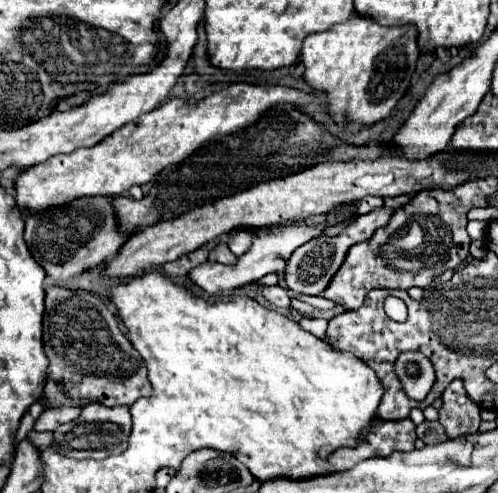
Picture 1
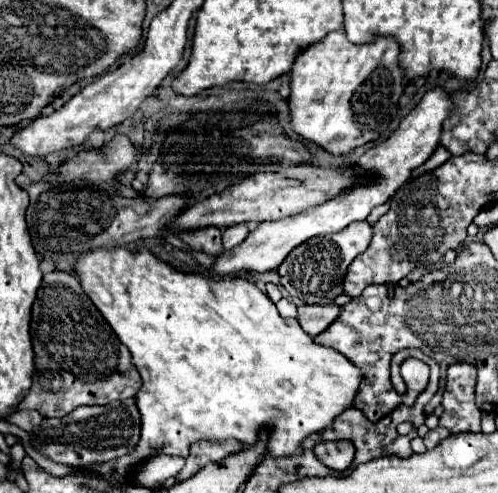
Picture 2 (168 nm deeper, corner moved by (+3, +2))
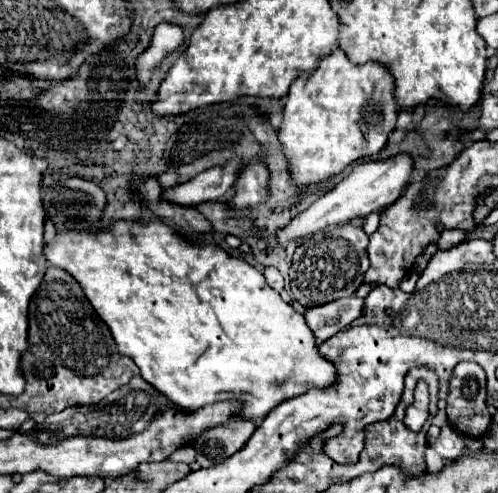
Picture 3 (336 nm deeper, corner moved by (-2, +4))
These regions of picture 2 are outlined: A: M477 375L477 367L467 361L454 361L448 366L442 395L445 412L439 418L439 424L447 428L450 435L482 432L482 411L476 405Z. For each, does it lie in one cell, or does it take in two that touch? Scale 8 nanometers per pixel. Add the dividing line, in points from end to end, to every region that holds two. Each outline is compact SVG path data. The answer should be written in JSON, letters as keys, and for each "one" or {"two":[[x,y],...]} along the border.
{"A":"one"}

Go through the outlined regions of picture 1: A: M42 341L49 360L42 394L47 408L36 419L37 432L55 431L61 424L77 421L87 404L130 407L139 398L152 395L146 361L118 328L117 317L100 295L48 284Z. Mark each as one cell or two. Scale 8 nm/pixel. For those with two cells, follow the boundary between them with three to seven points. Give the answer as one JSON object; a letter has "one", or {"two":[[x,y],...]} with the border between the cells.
{"A":{"two":[[47,407],[62,405],[79,405],[81,407]]}}

